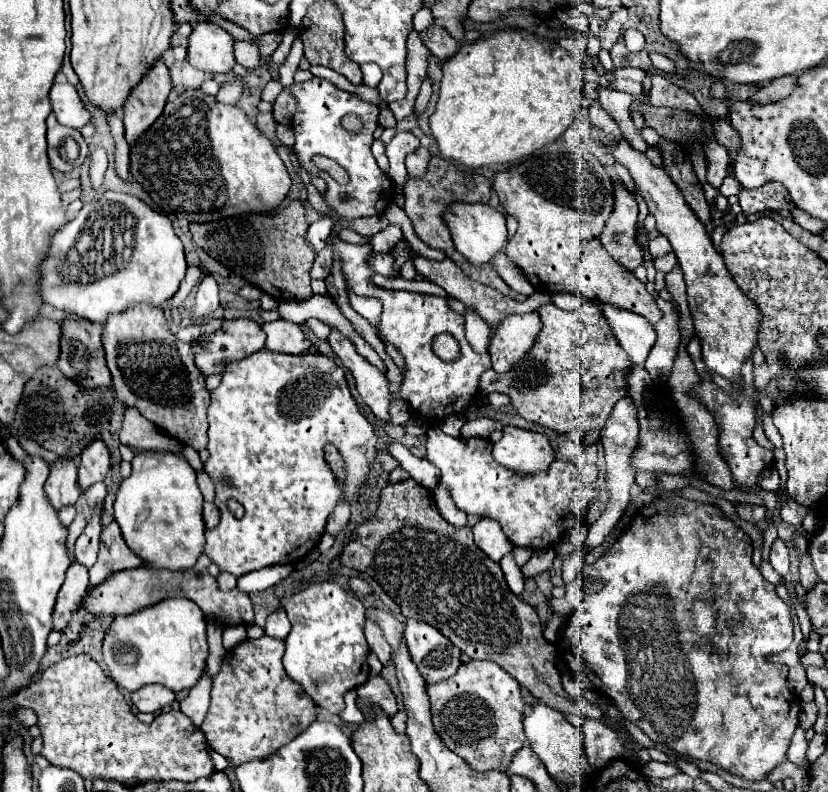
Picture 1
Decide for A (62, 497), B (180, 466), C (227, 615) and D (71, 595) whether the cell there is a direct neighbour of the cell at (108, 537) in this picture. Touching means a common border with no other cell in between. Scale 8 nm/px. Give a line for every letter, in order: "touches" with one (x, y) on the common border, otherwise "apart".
A: apart
B: touches (127, 543)
C: touches (115, 574)
D: touches (89, 579)

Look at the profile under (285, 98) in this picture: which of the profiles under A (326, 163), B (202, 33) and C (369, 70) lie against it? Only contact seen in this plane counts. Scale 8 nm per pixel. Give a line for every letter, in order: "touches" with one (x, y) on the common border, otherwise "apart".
A: apart
B: apart
C: apart

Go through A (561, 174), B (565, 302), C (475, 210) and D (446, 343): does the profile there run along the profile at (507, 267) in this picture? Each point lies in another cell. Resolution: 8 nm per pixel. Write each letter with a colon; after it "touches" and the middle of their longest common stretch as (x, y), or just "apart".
A: touches (519, 269)
B: apart
C: touches (495, 258)
D: apart

